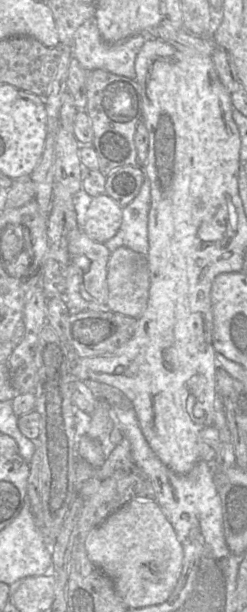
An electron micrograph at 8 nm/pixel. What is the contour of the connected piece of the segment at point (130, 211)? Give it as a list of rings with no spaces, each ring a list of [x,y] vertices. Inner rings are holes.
[[[145,174],[140,192],[127,206],[123,207],[122,224],[118,232],[104,242],[111,252],[118,247],[126,246],[147,257],[149,251],[148,221],[150,206],[150,180]]]

